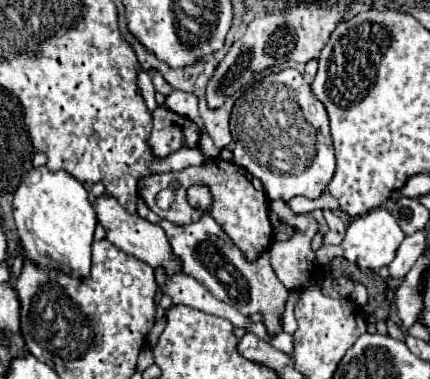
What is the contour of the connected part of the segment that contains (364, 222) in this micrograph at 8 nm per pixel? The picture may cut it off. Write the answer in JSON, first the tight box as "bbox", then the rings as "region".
{"bbox":[316,207,405,269],"region":[[[379,207],[367,215],[361,215],[357,217],[349,227],[347,227],[347,235],[343,239],[343,243],[338,246],[334,245],[322,245],[316,252],[317,264],[321,267],[325,267],[335,257],[343,257],[347,261],[353,261],[357,263],[361,269],[381,269],[385,265],[389,265],[393,259],[395,259],[395,253],[399,249],[399,245],[403,243],[405,239],[405,233],[401,231],[399,223],[393,219],[393,215]]]}

